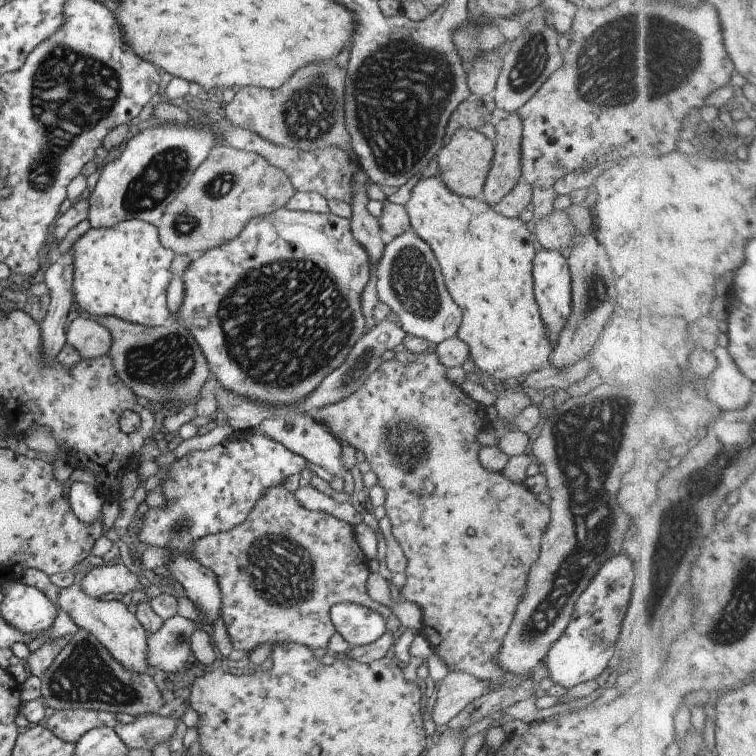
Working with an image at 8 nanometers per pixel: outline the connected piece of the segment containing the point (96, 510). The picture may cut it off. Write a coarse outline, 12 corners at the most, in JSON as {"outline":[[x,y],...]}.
{"outline":[[73,481],[67,494],[81,522],[102,513],[104,498],[95,487]]}

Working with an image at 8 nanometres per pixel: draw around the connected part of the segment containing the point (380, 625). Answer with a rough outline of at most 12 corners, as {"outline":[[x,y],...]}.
{"outline":[[337,603],[332,630],[349,648],[386,632],[386,618],[360,604]]}

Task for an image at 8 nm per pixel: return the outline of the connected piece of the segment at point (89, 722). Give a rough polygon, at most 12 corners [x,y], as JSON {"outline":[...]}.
{"outline":[[53,711],[42,724],[73,743],[93,727],[112,727],[115,713]]}

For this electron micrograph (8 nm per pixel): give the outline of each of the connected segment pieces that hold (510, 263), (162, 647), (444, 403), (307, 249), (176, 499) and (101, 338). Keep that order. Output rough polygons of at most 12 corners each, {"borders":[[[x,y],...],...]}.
{"borders":[[[439,176],[402,207],[505,387],[551,348],[525,223]],[[175,615],[146,632],[146,664],[171,676],[192,654],[193,623]],[[433,347],[306,416],[363,452],[399,594],[449,664],[492,661],[550,521],[488,471],[487,407]],[[253,217],[182,274],[217,384],[298,404],[364,333],[349,219]],[[233,432],[168,465],[165,504],[145,506],[136,540],[174,549],[186,597],[220,615],[201,537],[243,522],[302,456]],[[77,316],[65,342],[81,359],[108,354],[109,331]]]}

